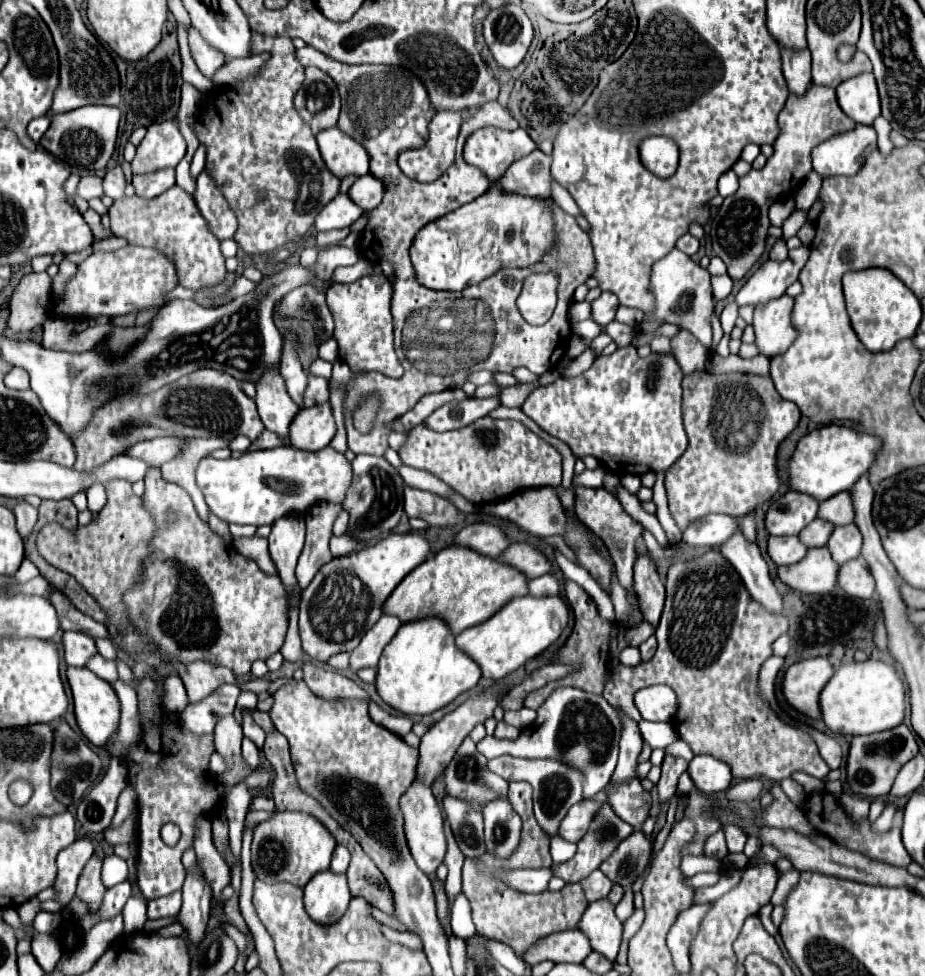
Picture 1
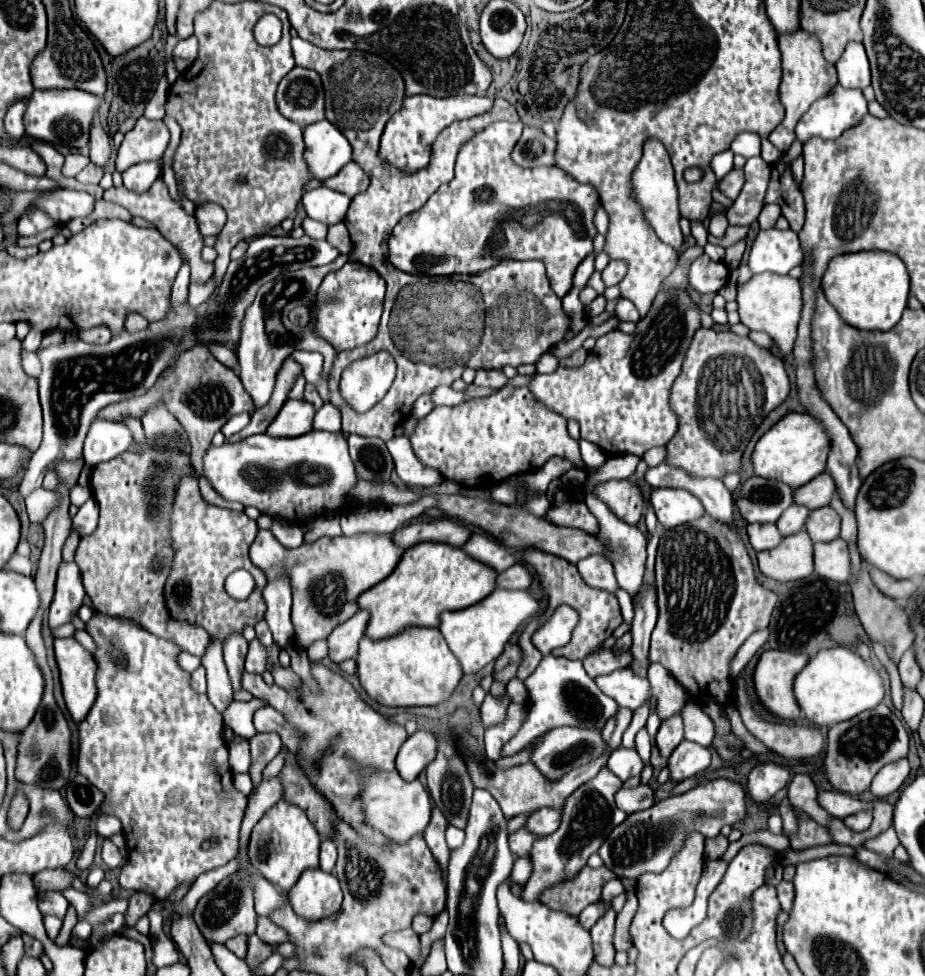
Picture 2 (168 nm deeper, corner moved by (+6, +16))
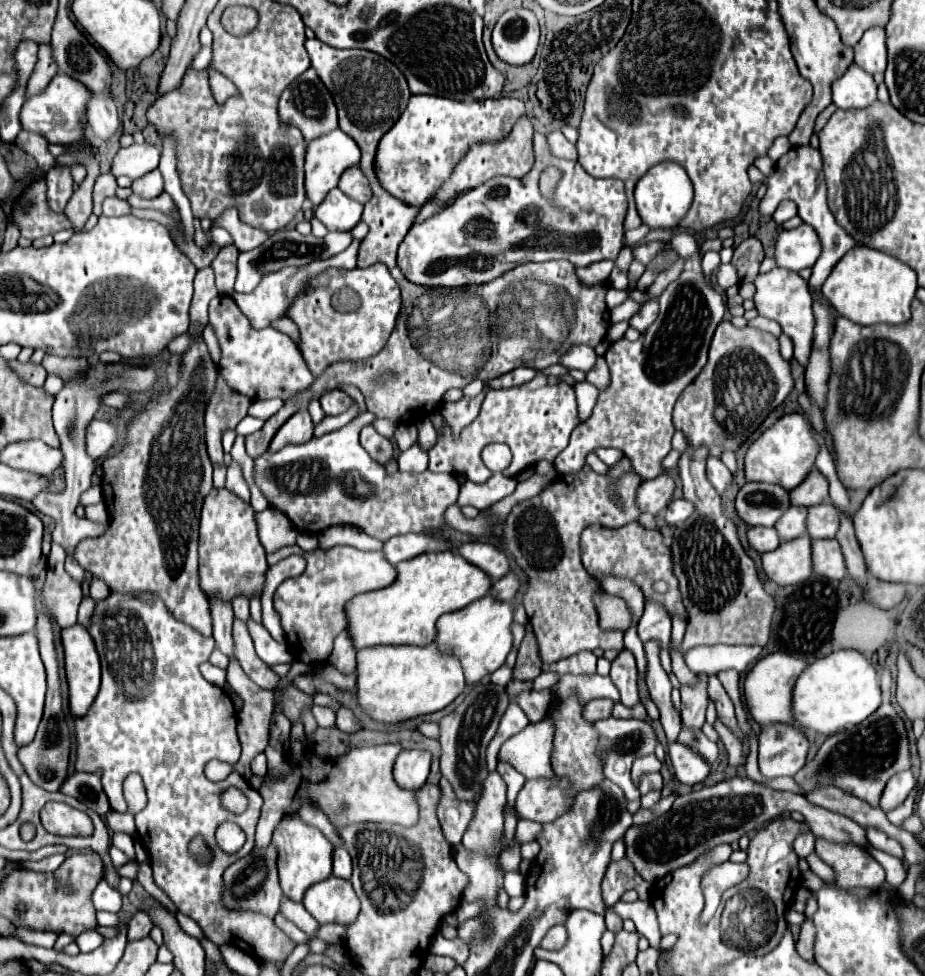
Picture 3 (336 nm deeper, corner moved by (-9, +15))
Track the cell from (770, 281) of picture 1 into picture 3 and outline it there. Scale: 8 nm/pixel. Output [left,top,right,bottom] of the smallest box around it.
[774,223,820,271]

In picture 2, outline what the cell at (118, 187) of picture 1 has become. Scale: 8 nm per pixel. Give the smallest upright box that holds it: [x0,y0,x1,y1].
[89,124,111,168]

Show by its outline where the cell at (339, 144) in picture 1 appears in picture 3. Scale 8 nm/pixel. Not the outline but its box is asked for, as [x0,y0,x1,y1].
[304,129,360,207]

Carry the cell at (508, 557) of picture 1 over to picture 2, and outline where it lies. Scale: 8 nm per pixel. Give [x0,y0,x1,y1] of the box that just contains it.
[461,534,517,572]

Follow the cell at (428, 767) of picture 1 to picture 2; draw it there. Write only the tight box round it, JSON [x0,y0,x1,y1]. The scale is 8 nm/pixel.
[397,730,437,780]

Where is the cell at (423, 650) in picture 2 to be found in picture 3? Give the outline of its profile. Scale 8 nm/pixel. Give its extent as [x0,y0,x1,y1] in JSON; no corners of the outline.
[356,645,466,723]

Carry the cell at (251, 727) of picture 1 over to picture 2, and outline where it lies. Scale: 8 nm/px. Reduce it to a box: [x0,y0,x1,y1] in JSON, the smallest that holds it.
[223,634,249,690]

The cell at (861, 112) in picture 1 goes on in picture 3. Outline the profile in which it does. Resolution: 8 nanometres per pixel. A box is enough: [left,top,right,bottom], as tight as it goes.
[854,27,886,75]

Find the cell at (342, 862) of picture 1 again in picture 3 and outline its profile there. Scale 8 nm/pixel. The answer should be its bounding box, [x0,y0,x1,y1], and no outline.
[332,847,352,879]

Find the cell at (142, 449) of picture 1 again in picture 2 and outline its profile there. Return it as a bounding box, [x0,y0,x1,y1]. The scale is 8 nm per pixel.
[83,420,133,466]

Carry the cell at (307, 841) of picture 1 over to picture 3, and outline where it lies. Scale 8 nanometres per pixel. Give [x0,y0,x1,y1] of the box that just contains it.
[274,813,334,901]

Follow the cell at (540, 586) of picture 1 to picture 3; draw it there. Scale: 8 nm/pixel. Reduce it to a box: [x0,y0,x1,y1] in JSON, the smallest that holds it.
[488,573,520,601]

